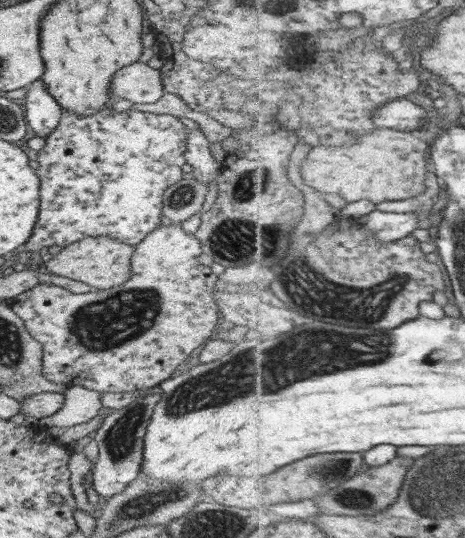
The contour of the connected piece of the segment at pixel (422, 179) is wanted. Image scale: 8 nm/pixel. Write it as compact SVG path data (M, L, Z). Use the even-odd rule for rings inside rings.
M376 128L372 133L360 134L354 144L316 146L302 166L302 176L310 186L324 190L328 194L340 194L348 202L356 202L356 200L365 198L377 206L386 201L409 199L422 194L427 189L427 170L431 169L426 164L426 153L429 147L429 142L421 134Z

